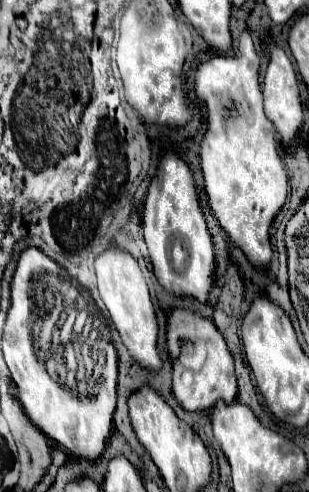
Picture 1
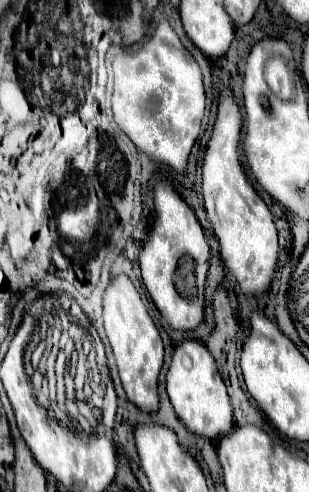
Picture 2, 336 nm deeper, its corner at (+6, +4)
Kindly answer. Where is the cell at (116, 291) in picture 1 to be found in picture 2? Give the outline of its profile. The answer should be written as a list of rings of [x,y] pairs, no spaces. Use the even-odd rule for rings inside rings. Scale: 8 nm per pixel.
[[[117,275],[111,279],[105,297],[103,297],[103,325],[107,339],[111,343],[119,377],[123,383],[123,389],[131,403],[135,403],[143,411],[157,411],[159,409],[159,397],[157,397],[157,379],[163,365],[163,343],[161,335],[141,299],[135,285],[127,275]]]

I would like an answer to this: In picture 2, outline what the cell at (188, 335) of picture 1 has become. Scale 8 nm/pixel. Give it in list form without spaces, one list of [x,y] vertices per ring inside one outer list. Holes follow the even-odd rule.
[[[183,341],[175,347],[165,385],[177,417],[185,423],[185,427],[191,433],[207,439],[217,439],[223,433],[229,433],[229,429],[233,429],[233,407],[225,383],[217,371],[215,359],[205,347],[205,343]]]

